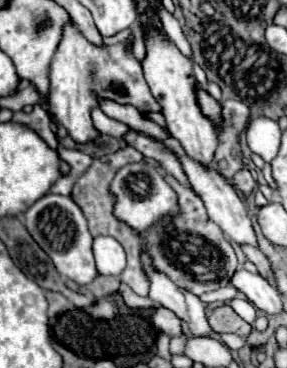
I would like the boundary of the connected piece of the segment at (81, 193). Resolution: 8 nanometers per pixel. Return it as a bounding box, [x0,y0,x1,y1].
[71,148,149,296]

